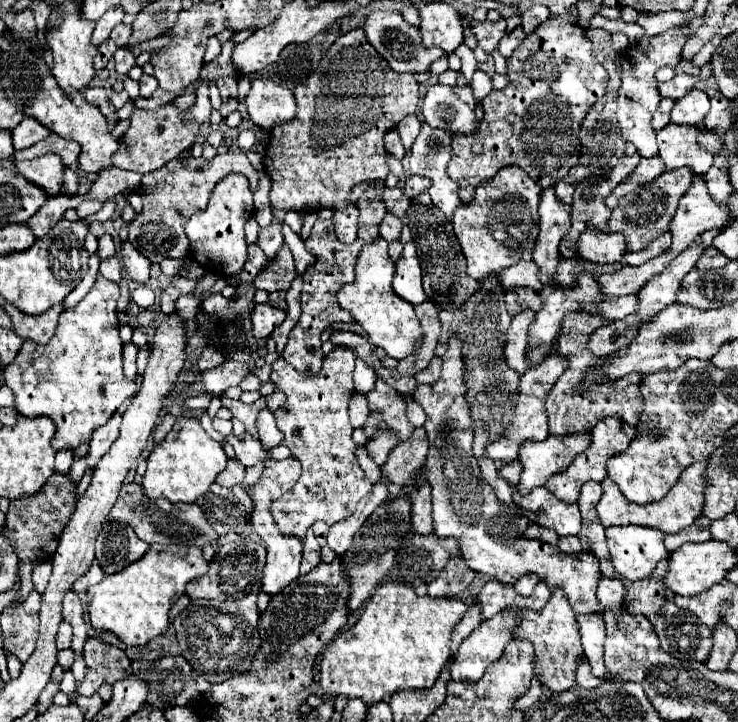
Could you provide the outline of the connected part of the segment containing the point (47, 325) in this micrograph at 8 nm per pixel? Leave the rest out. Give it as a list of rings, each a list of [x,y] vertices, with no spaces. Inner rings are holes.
[[[12,305],[4,307],[6,313],[12,319],[12,329],[18,337],[22,339],[30,339],[38,345],[46,345],[50,341],[50,337],[54,335],[58,317],[62,313],[62,305],[56,305],[54,309],[48,309],[42,317],[26,317],[24,313],[18,313]]]

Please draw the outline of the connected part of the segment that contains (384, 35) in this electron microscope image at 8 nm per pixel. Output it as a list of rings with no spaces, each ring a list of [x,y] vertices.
[[[374,11],[374,13],[368,15],[368,19],[364,23],[364,31],[366,31],[366,37],[368,37],[370,45],[388,61],[388,65],[396,73],[426,73],[436,59],[446,55],[438,47],[434,47],[434,49],[424,47],[420,31],[416,27],[408,25],[400,13]]]

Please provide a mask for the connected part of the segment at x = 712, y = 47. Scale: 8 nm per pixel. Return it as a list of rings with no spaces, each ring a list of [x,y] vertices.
[[[716,35],[710,43],[706,43],[696,55],[694,55],[694,59],[692,59],[692,63],[696,65],[696,67],[702,67],[702,65],[706,65],[706,63],[710,63],[710,59],[712,59],[712,55],[714,55],[714,51],[718,49],[718,45],[720,45],[720,41],[722,41],[722,37],[720,35]]]

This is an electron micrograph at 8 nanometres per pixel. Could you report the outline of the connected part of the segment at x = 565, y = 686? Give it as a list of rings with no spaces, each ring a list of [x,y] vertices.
[[[554,589],[548,605],[542,611],[520,611],[522,621],[516,629],[516,639],[528,639],[534,643],[536,649],[536,671],[540,673],[540,679],[546,689],[550,691],[568,691],[576,685],[576,667],[580,661],[584,661],[584,649],[580,643],[580,633],[576,625],[574,611],[570,609],[570,603],[566,601],[566,595],[562,589]]]

